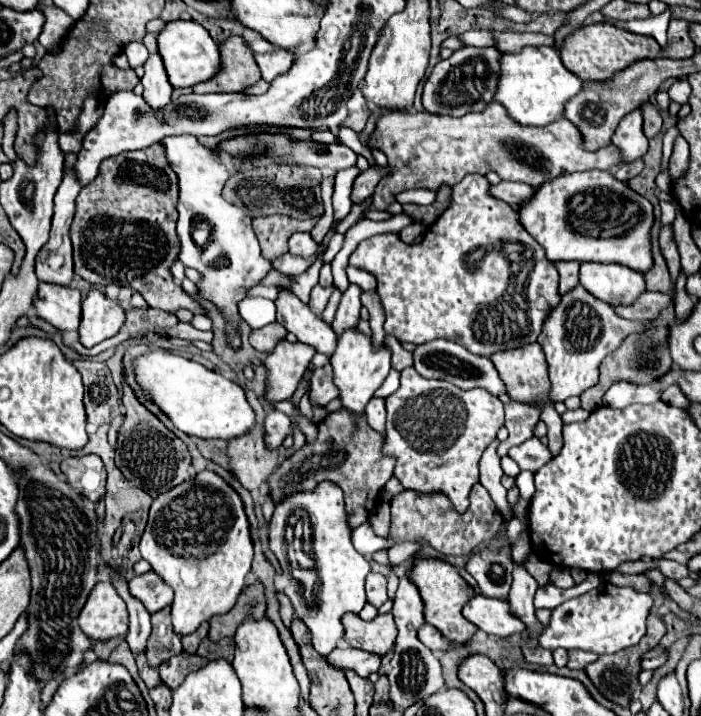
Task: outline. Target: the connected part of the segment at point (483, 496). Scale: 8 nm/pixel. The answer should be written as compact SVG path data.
M475 484L475 488L471 490L471 506L467 514L455 514L449 508L447 498L443 496L435 496L435 494L427 496L427 494L419 494L413 490L403 490L391 502L389 538L395 542L423 542L439 550L441 554L469 556L479 544L495 538L501 526L503 526L501 514L499 510L495 510L495 504L489 492L481 484Z

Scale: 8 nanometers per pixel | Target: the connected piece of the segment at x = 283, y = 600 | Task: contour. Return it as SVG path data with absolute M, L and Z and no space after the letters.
M277 592L277 600L279 600L279 614L281 614L281 620L287 628L291 628L291 620L293 620L293 610L291 610L291 600L283 594L283 592Z

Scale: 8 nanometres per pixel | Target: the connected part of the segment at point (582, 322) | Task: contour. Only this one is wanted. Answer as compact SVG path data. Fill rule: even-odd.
M577 286L565 294L559 306L551 312L551 318L547 318L543 332L537 338L547 360L551 382L547 400L551 404L565 402L569 396L581 396L587 388L595 386L599 382L599 362L611 354L611 350L615 350L627 334L643 332L645 328L647 322L625 322L625 318L613 314L609 304L591 296L583 286Z

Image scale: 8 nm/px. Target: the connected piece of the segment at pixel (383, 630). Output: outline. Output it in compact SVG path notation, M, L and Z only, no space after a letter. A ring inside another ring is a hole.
M391 612L379 614L371 622L361 620L357 614L345 614L343 626L345 626L345 642L351 648L385 656L395 644L395 622L391 618Z

